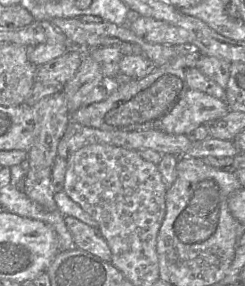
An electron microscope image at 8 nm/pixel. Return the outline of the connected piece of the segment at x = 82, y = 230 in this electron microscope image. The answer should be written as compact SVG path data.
M64 216L65 224L73 237L74 246L85 250L103 261L111 261L111 250L98 229L71 216Z

